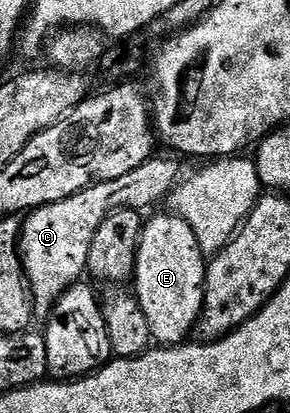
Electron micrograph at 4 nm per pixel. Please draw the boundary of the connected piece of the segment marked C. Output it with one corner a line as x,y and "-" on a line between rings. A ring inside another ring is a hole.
155,157
125,177
97,183
64,201
38,207
22,219
22,237
18,240
18,251
22,255
26,279
30,282
34,309
39,316
49,316
60,296
87,274
88,253
92,249
96,229
100,229
100,225
113,211
147,209
146,207
154,207
161,199
163,202
169,196
184,175
184,170
177,163
179,160
174,159

